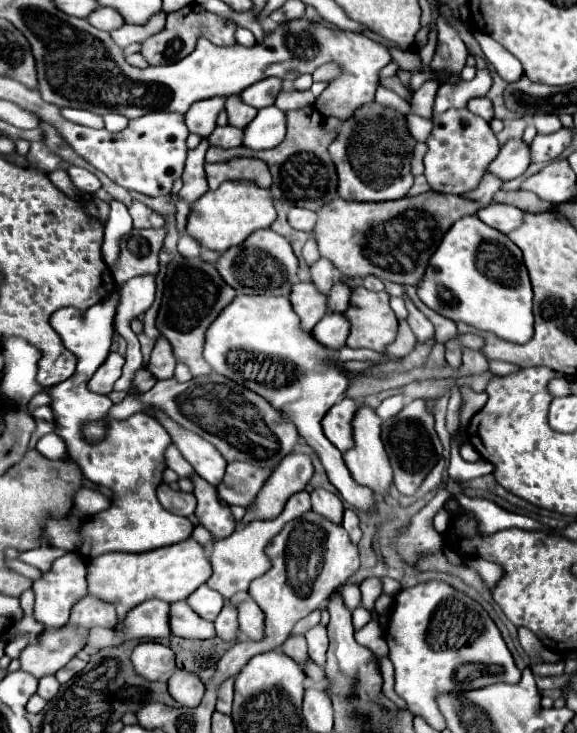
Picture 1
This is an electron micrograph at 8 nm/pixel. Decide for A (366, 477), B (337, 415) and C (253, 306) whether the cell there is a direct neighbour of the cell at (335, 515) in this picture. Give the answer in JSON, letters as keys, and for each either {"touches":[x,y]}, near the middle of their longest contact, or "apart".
{"A":"apart","B":"apart","C":{"touches":[340,497]}}

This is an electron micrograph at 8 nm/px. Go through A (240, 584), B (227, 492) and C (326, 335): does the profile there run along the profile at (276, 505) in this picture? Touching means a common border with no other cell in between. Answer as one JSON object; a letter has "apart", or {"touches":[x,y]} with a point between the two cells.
{"A":{"touches":[278,515]},"B":{"touches":[262,485]},"C":"apart"}

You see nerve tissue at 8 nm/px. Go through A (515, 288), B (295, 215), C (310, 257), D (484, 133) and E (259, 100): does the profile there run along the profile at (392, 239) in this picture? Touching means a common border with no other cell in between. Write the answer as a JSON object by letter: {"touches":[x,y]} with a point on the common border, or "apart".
{"A":{"touches":[438,245]},"B":{"touches":[314,223]},"C":{"touches":[315,244]},"D":{"touches":[445,193]},"E":"apart"}

